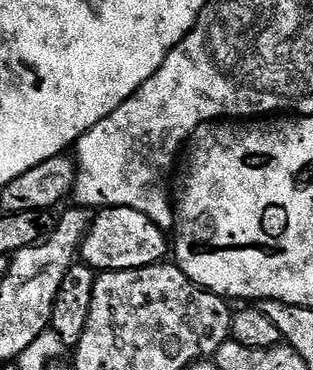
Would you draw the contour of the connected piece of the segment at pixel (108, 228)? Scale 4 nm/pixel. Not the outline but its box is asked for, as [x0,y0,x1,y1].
[79,207,170,271]

